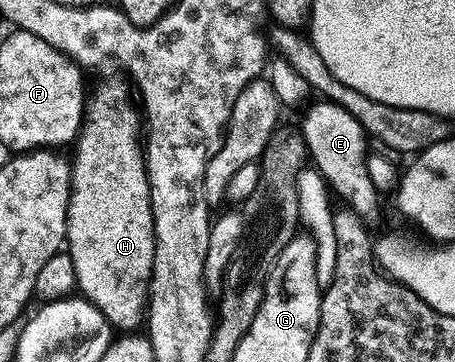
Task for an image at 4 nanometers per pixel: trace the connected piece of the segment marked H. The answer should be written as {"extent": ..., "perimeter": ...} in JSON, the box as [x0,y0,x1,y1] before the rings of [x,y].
{"extent":[65,80,154,334],"perimeter":[[[106,80],[96,85],[94,93],[91,96],[89,93],[85,101],[82,128],[72,148],[74,158],[70,170],[71,193],[67,203],[65,236],[72,266],[76,266],[77,291],[96,306],[100,314],[104,314],[111,329],[122,334],[143,327],[154,261],[154,219],[144,144],[140,139],[140,112],[130,105],[131,89],[127,88],[118,80]]]}

